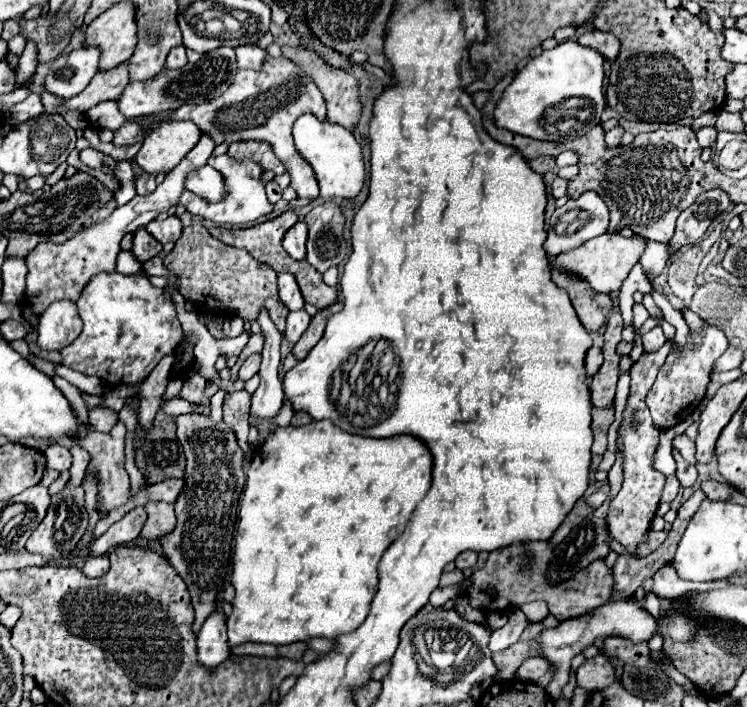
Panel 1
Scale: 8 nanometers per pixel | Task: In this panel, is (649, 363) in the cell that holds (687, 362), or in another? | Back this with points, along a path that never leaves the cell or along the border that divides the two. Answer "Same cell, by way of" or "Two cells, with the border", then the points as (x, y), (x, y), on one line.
Two cells, with the border (660, 430), (653, 424), (652, 416), (646, 403), (646, 397), (651, 386), (655, 383), (661, 366), (663, 366), (667, 356), (674, 347)

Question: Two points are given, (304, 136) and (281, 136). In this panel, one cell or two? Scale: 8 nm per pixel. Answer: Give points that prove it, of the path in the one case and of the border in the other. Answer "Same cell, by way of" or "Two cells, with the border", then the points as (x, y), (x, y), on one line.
Two cells, with the border (320, 196), (320, 188), (315, 171), (295, 148), (292, 129), (299, 116), (313, 115), (320, 121), (326, 119)

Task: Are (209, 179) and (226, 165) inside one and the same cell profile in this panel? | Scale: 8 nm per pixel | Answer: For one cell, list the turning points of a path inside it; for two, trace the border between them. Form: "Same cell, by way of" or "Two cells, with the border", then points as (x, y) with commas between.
Two cells, with the border (184, 189), (208, 201), (219, 201), (224, 197), (224, 193), (226, 193), (224, 178), (220, 175), (220, 172), (217, 172), (215, 168), (208, 164)

